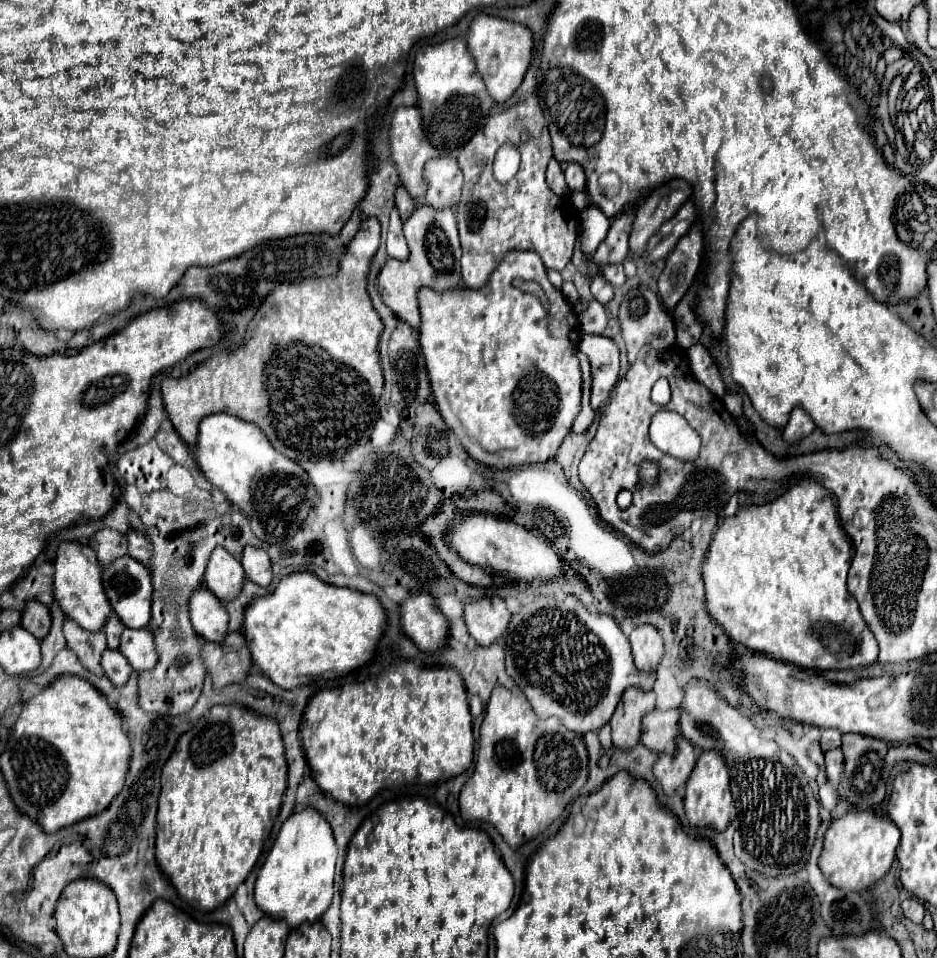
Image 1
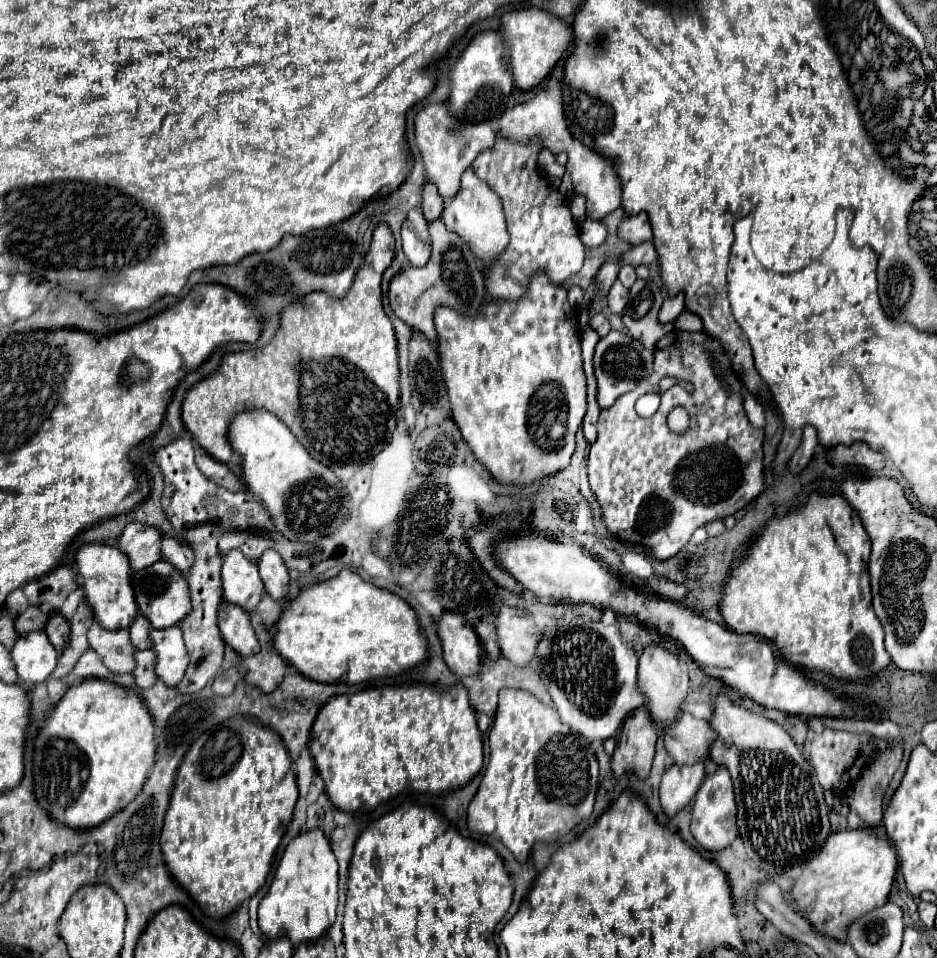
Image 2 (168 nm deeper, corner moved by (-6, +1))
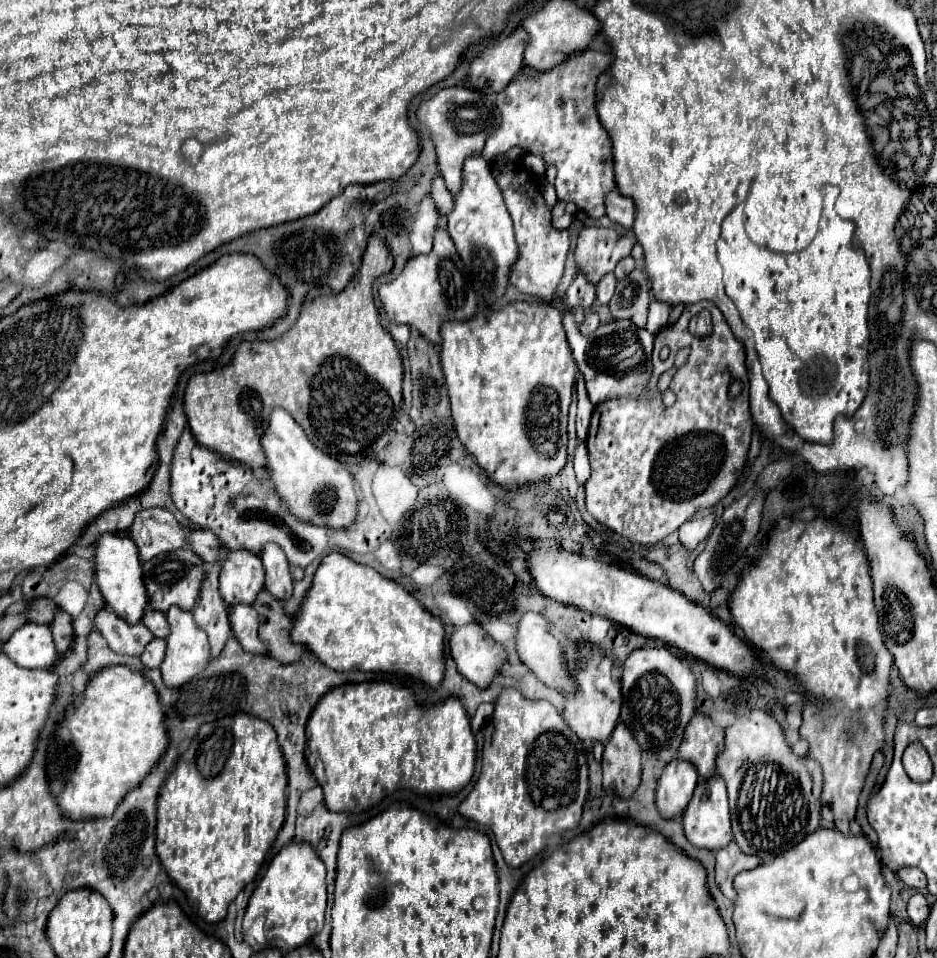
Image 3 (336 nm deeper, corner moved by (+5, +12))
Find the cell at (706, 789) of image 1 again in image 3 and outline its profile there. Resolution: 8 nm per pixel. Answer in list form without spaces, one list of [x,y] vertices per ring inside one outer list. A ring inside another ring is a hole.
[[[712,775],[702,783],[702,789],[694,791],[694,797],[690,799],[686,811],[684,811],[684,833],[686,839],[704,849],[718,851],[726,847],[732,841],[732,829],[730,829],[730,811],[728,811],[728,794],[726,783],[722,777]]]

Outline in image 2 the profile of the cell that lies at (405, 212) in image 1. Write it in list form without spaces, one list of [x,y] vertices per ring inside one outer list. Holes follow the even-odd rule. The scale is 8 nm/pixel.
[[[427,182],[425,188],[423,188],[423,204],[421,204],[421,210],[423,210],[423,214],[425,214],[425,218],[427,218],[429,222],[439,220],[441,214],[443,214],[443,198],[441,198],[441,194],[435,190],[435,186],[429,184],[429,182]]]

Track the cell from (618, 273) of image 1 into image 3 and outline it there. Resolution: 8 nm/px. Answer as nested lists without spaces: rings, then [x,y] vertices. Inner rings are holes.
[[[624,257],[624,259],[616,265],[614,275],[616,275],[616,279],[624,279],[632,269],[634,269],[634,259],[632,259],[632,257]]]

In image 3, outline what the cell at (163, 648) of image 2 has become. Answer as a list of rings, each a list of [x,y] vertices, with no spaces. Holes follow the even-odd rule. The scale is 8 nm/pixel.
[[[170,607],[166,611],[166,621],[168,621],[168,627],[170,627],[170,633],[166,637],[166,655],[164,655],[164,661],[160,665],[160,671],[162,671],[162,679],[166,685],[170,687],[176,687],[180,683],[186,683],[188,679],[192,679],[192,675],[200,673],[208,659],[210,659],[210,651],[208,651],[208,637],[192,623],[192,615],[188,611],[182,611],[178,607]]]

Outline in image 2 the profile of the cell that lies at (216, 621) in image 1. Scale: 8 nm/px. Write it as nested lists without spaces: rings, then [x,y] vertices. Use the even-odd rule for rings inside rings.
[[[223,602],[219,608],[219,628],[223,640],[233,646],[241,656],[259,652],[259,640],[251,626],[251,616],[243,608]]]

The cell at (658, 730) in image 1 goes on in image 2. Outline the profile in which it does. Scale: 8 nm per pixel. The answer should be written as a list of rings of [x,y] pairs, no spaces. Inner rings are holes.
[[[681,712],[665,734],[665,748],[677,766],[703,762],[709,756],[715,736],[717,734],[707,720],[697,720],[689,712]]]

